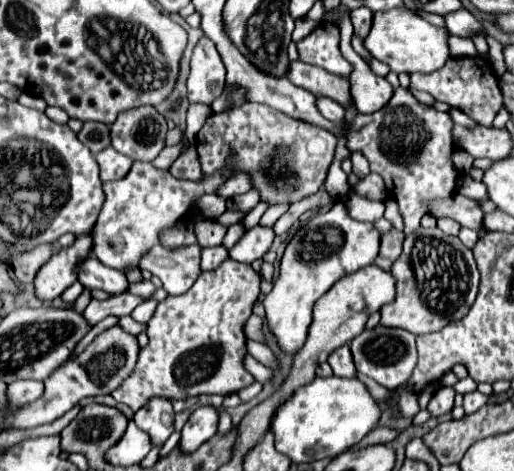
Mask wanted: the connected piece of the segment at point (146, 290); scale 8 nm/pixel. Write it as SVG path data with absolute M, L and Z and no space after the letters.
M142 281L142 283L132 283L128 291L132 291L132 293L134 293L134 295L138 295L138 297L148 299L148 297L152 297L152 295L154 295L156 287L154 287L150 281Z

